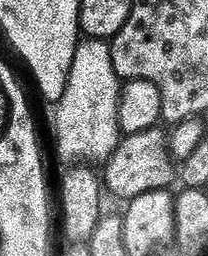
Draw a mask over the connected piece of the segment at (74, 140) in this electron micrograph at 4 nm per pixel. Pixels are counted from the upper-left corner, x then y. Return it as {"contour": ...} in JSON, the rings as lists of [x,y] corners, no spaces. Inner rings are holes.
{"contour":[[[81,40],[66,91],[55,106],[56,141],[68,163],[107,162],[122,140],[120,131],[120,95],[122,82],[116,76],[112,62],[112,46],[107,40]]]}

